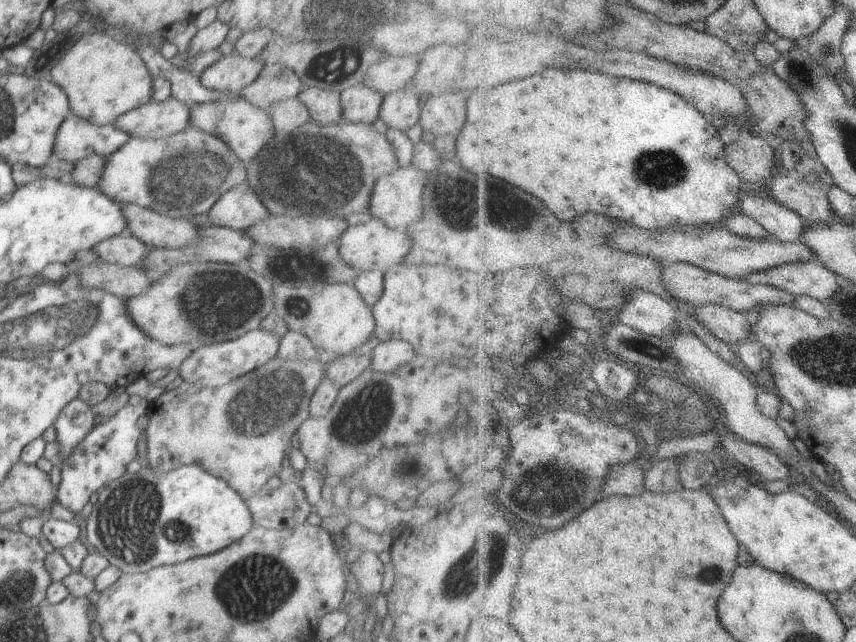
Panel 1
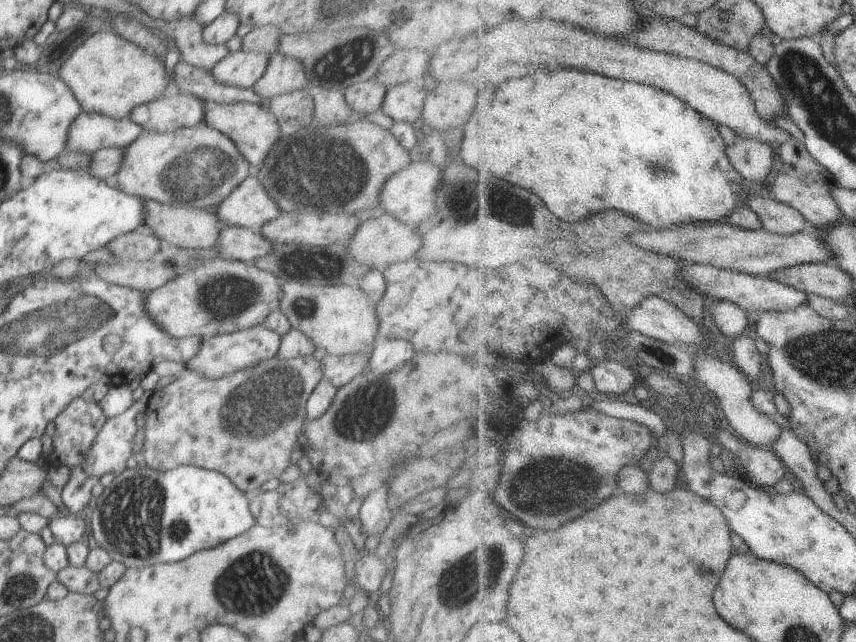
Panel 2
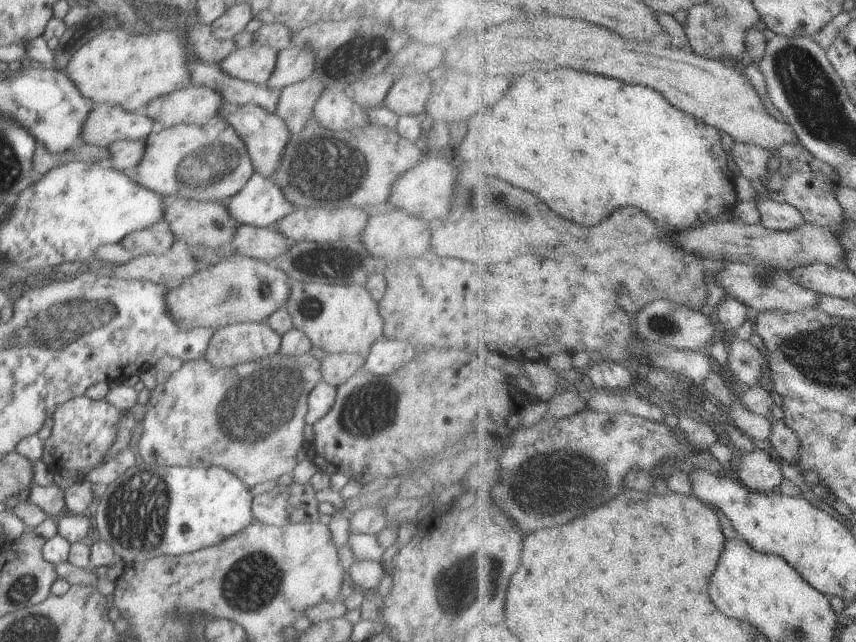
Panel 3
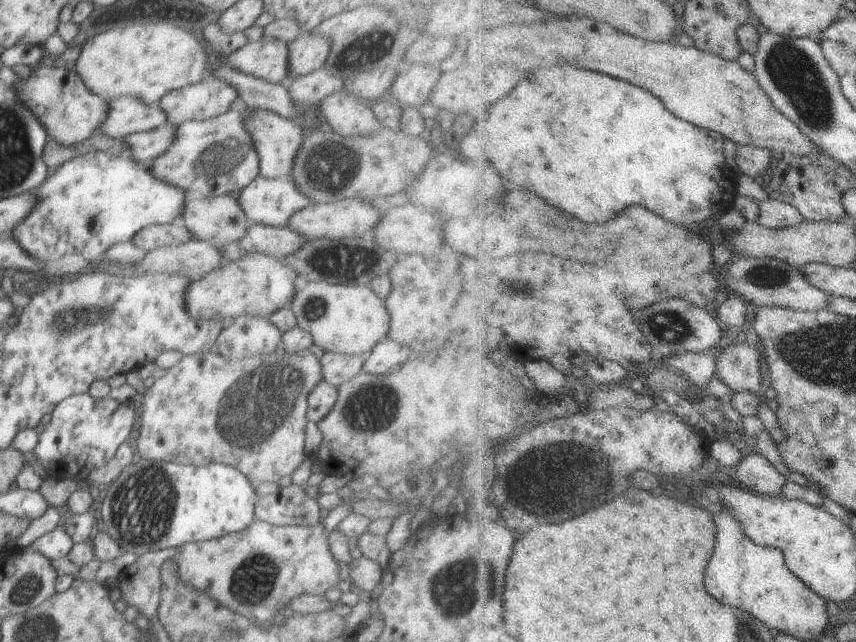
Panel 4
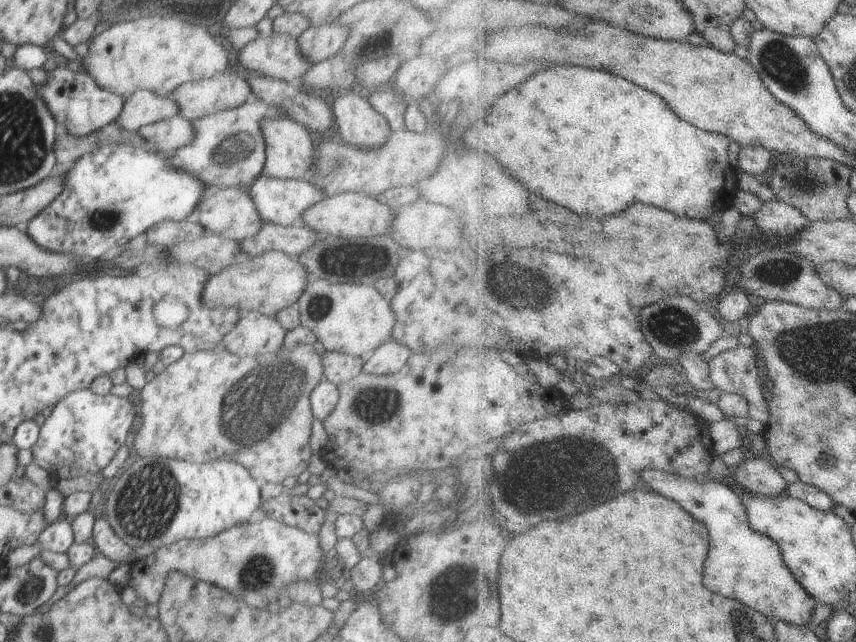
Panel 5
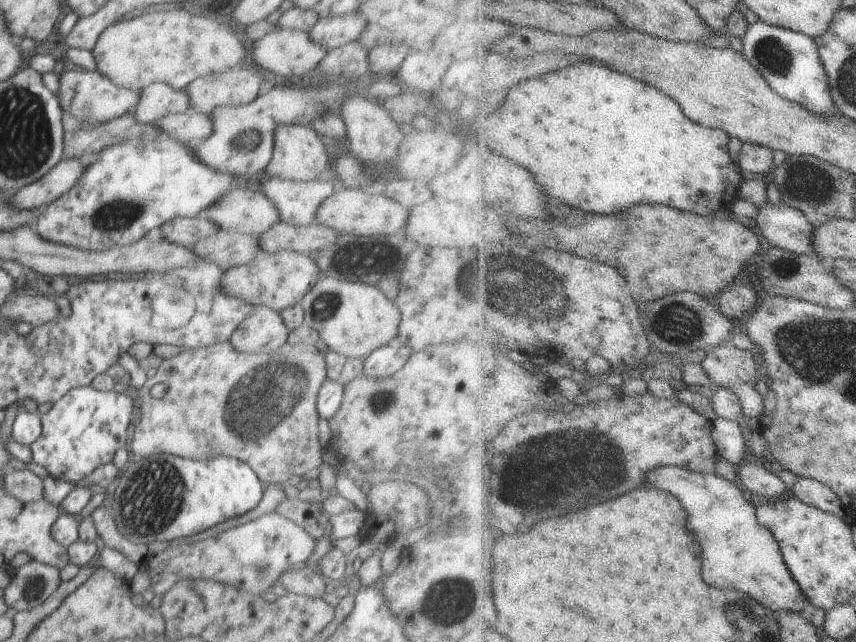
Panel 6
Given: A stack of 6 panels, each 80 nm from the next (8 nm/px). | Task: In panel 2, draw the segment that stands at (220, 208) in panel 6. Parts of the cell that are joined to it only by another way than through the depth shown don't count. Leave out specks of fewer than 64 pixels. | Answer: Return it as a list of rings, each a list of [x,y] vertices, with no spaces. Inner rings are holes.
[[[144,201],[145,224],[153,231],[153,235],[162,242],[179,246],[182,250],[195,249],[202,254],[213,250],[219,230],[224,226],[215,215],[214,210],[199,209],[195,206],[160,206],[156,201]]]

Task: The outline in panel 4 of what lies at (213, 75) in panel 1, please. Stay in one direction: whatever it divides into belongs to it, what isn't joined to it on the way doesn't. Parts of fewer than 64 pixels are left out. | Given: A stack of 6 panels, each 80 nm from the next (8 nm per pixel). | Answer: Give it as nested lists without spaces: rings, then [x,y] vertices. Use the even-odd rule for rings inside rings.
[[[276,39],[248,41],[235,53],[225,59],[225,63],[238,72],[267,80],[271,83],[290,82],[287,66],[287,44]]]

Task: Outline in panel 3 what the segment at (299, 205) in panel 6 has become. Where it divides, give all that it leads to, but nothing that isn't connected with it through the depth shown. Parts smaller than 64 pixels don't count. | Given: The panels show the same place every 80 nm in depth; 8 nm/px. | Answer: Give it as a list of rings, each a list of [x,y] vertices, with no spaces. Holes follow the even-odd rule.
[[[256,172],[244,188],[225,202],[228,214],[240,225],[272,227],[296,209],[283,192],[282,186]]]

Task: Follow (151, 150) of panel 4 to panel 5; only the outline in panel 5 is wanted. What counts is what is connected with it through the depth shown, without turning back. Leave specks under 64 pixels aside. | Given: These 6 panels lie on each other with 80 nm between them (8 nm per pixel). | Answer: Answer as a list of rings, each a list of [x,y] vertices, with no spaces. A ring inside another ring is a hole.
[[[179,115],[166,118],[161,122],[145,125],[137,132],[144,140],[152,142],[152,148],[156,152],[160,152],[162,156],[172,156],[178,148],[186,146],[194,138],[192,121]]]

